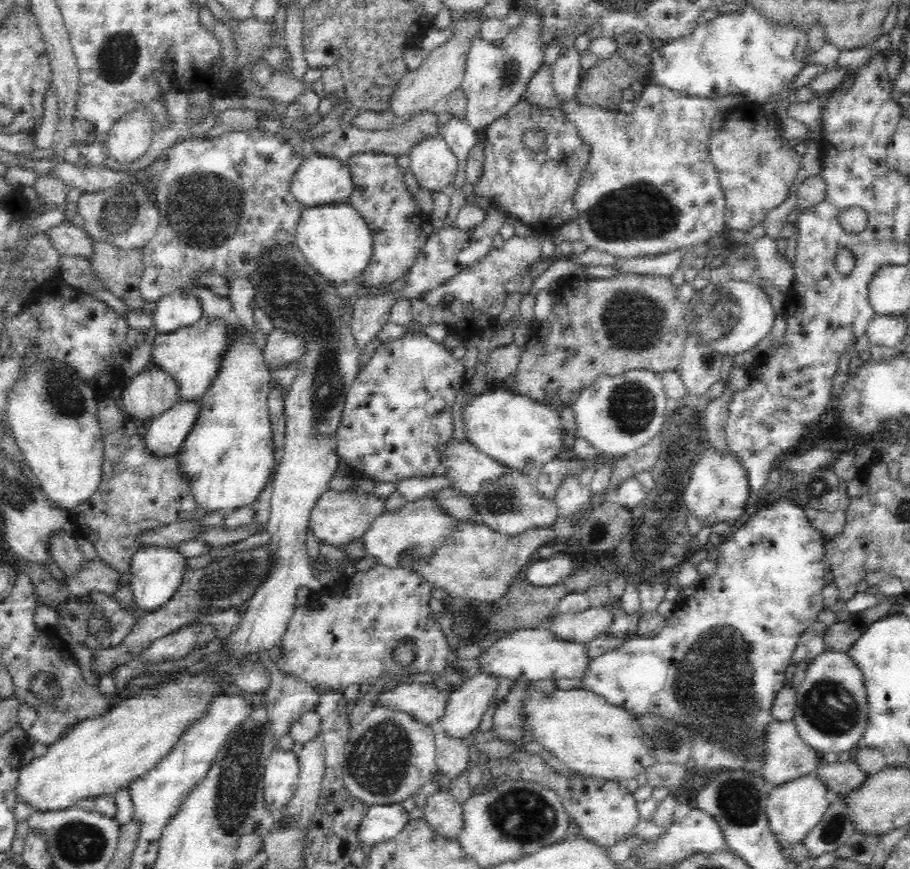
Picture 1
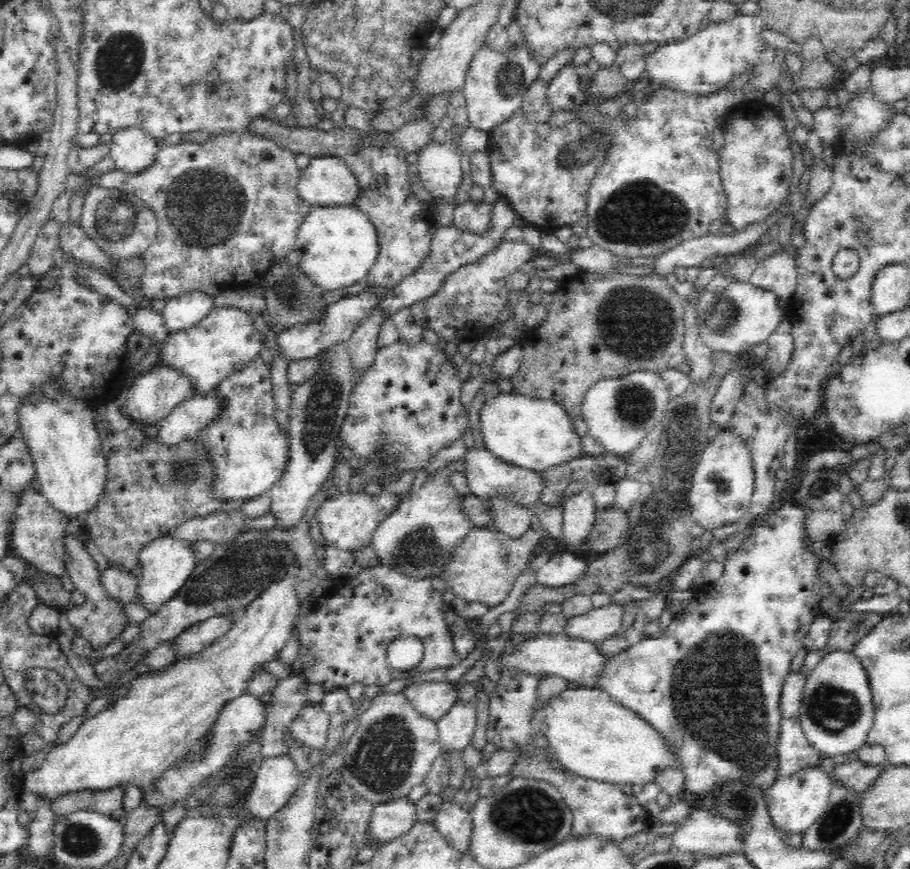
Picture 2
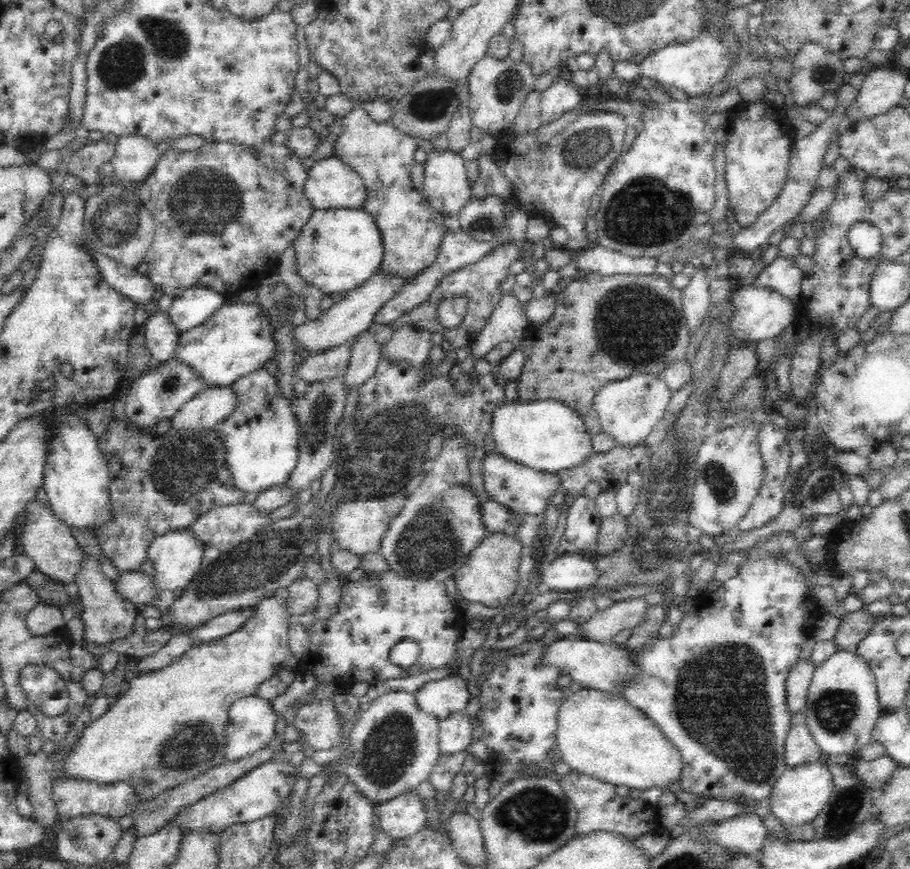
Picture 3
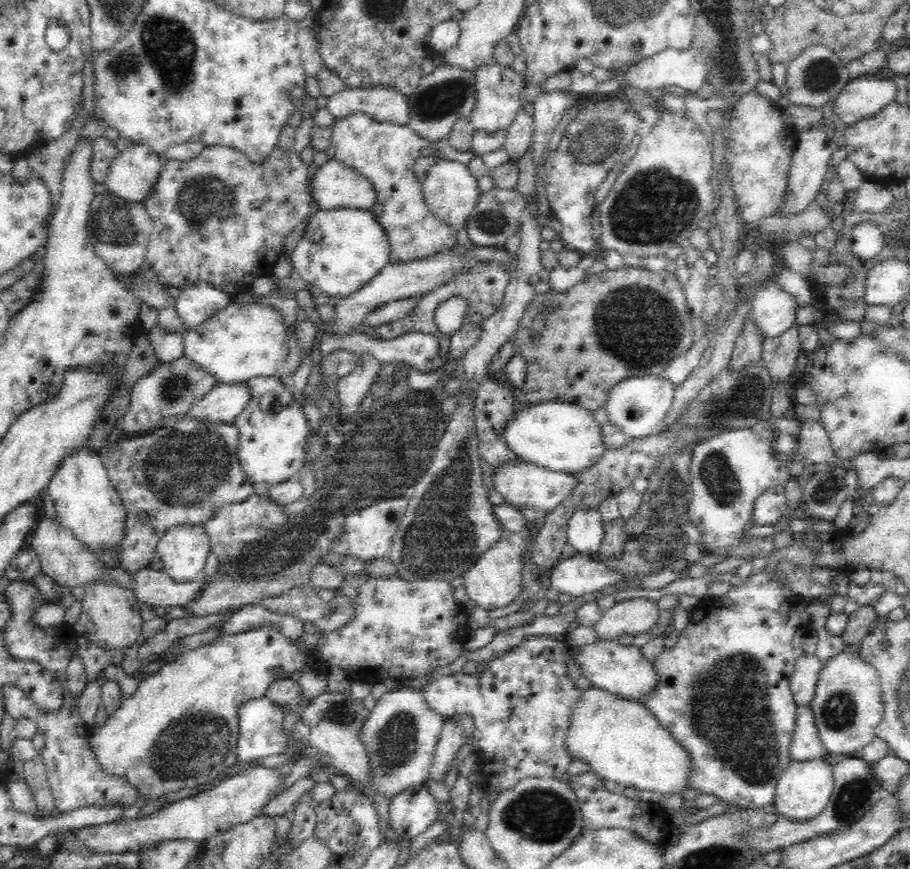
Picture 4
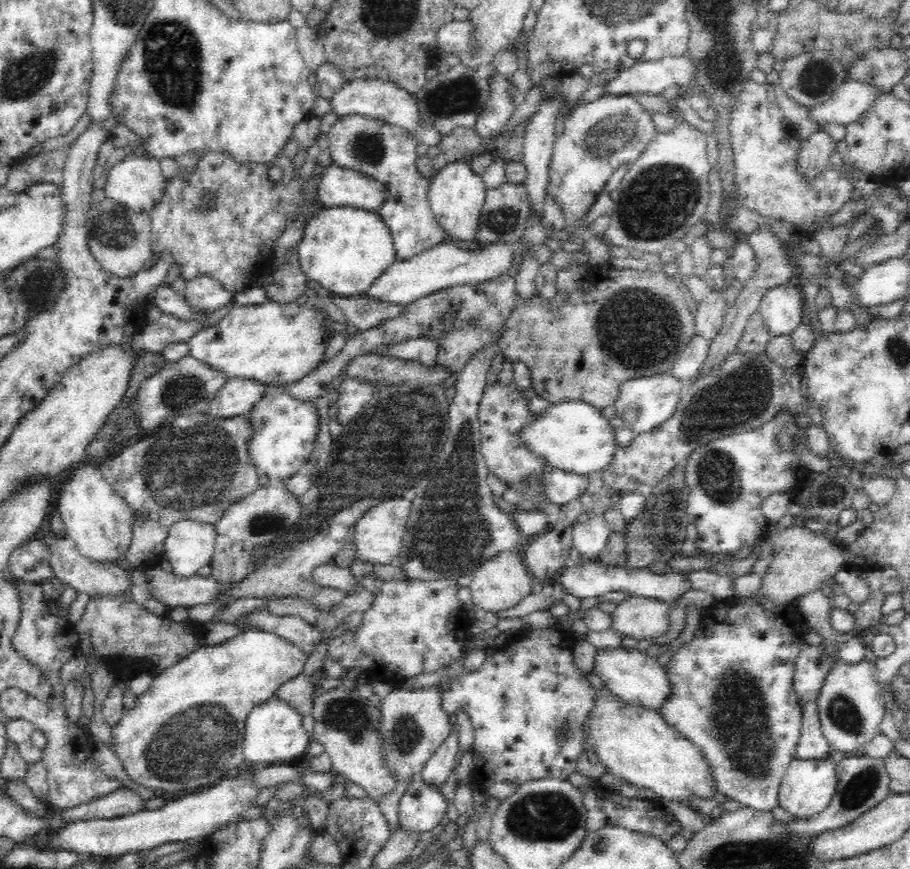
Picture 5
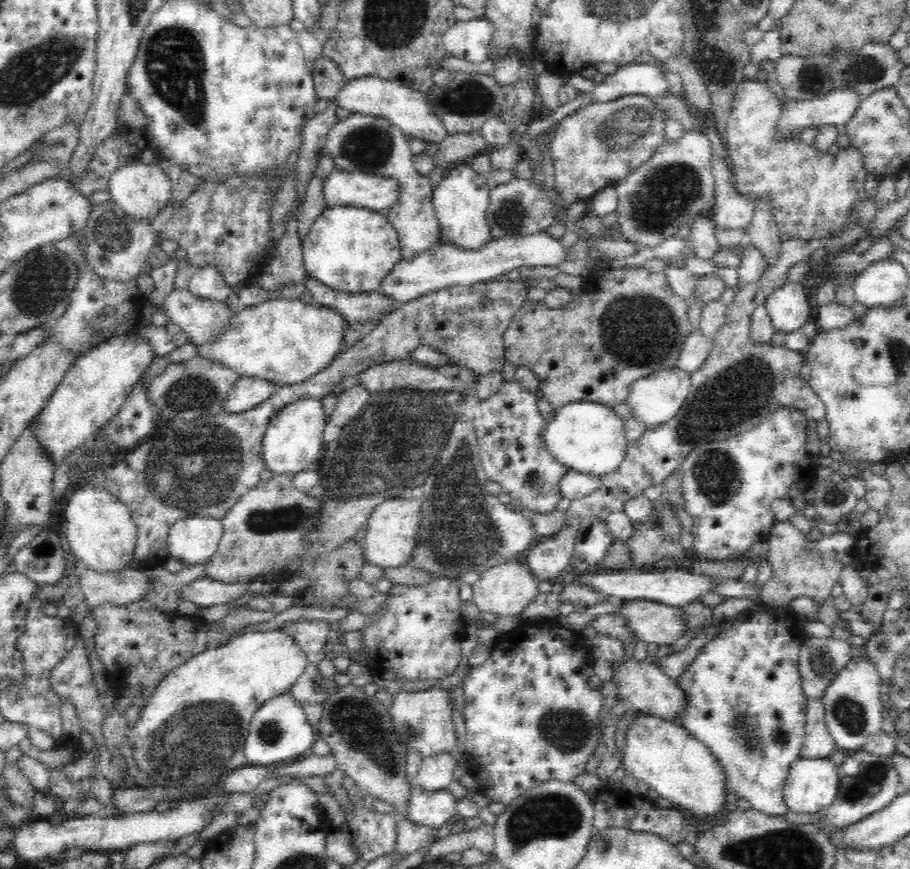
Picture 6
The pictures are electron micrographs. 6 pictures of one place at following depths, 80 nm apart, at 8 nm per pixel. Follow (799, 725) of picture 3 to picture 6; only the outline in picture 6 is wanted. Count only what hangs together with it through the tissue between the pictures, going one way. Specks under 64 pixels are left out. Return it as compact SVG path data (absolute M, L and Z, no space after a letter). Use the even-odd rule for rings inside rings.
M820 699L806 703L804 734L799 758L827 758L835 749L832 738L824 728Z

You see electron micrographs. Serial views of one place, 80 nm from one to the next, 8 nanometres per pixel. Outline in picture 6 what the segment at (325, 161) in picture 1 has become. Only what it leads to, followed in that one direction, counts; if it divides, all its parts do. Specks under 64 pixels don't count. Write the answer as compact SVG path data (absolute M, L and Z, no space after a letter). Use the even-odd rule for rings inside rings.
M334 166L325 175L322 194L327 206L350 206L381 211L396 200L396 184L384 177L375 177L360 171L341 169Z

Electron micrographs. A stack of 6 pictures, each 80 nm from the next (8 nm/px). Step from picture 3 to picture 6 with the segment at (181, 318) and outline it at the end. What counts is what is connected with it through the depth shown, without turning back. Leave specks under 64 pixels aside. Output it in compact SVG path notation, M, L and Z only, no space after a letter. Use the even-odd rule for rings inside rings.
M206 268L193 272L188 282L188 293L197 302L225 304L230 298L231 289L222 282L216 269Z

